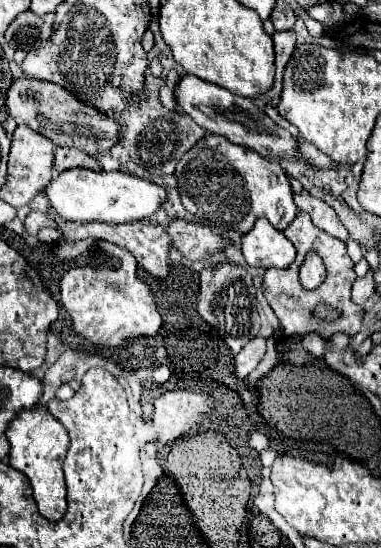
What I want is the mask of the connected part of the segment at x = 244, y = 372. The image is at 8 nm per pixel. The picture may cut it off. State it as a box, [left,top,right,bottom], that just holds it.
[235,337,265,379]

